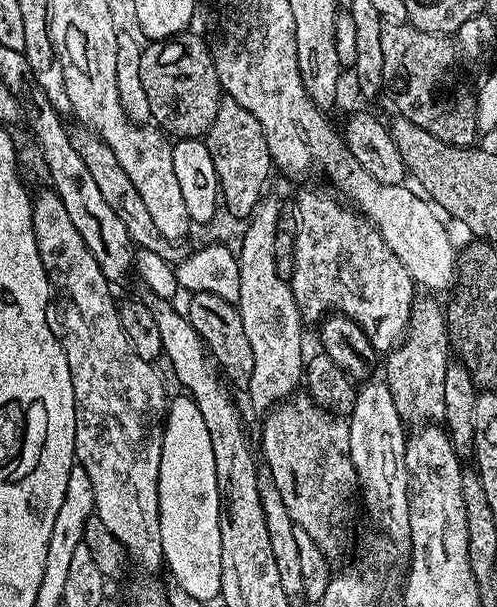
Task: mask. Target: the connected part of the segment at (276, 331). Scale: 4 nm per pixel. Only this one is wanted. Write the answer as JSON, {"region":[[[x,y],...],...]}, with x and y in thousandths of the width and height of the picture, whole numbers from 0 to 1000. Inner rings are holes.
{"region":[[[529,323],[501,359],[503,372],[487,390],[487,405],[475,410],[483,443],[479,517],[491,526],[491,547],[507,570],[507,624],[499,636],[503,667],[525,677],[541,677],[592,652],[612,628],[608,511],[588,486],[581,461],[555,446],[555,387],[569,357],[565,328]]]}

